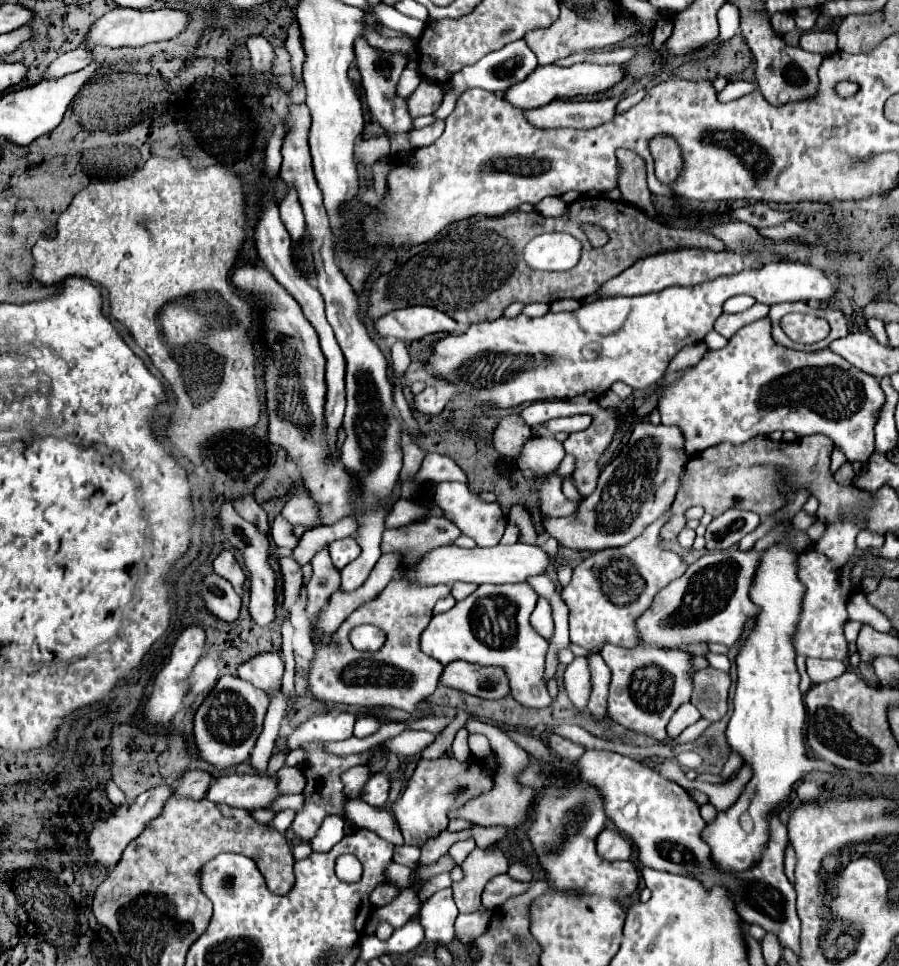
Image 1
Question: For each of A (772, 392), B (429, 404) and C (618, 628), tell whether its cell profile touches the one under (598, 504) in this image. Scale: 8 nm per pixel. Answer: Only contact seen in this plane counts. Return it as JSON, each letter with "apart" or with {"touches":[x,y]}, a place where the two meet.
{"A":{"touches":[682,435]},"B":"apart","C":{"touches":[635,537]}}

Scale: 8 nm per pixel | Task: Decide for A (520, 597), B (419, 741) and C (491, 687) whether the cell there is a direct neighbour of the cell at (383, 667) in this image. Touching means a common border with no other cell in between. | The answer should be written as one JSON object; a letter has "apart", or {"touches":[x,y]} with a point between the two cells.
{"A":{"touches":[422,649]},"B":"apart","C":{"touches":[440,673]}}

